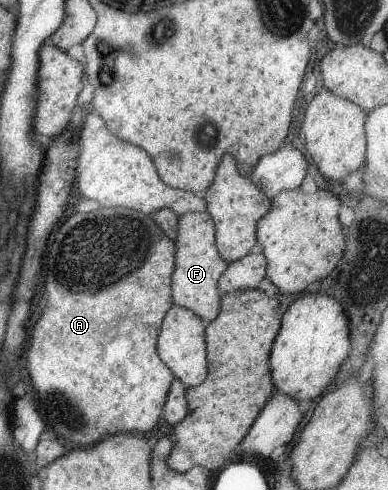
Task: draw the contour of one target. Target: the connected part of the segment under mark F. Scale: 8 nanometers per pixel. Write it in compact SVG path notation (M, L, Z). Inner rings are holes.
M163 208L150 215L158 228L175 242L175 267L172 275L172 300L175 306L193 311L195 315L213 321L220 312L223 294L218 281L229 265L220 255L216 246L216 229L209 213L191 212L178 216L169 208Z

